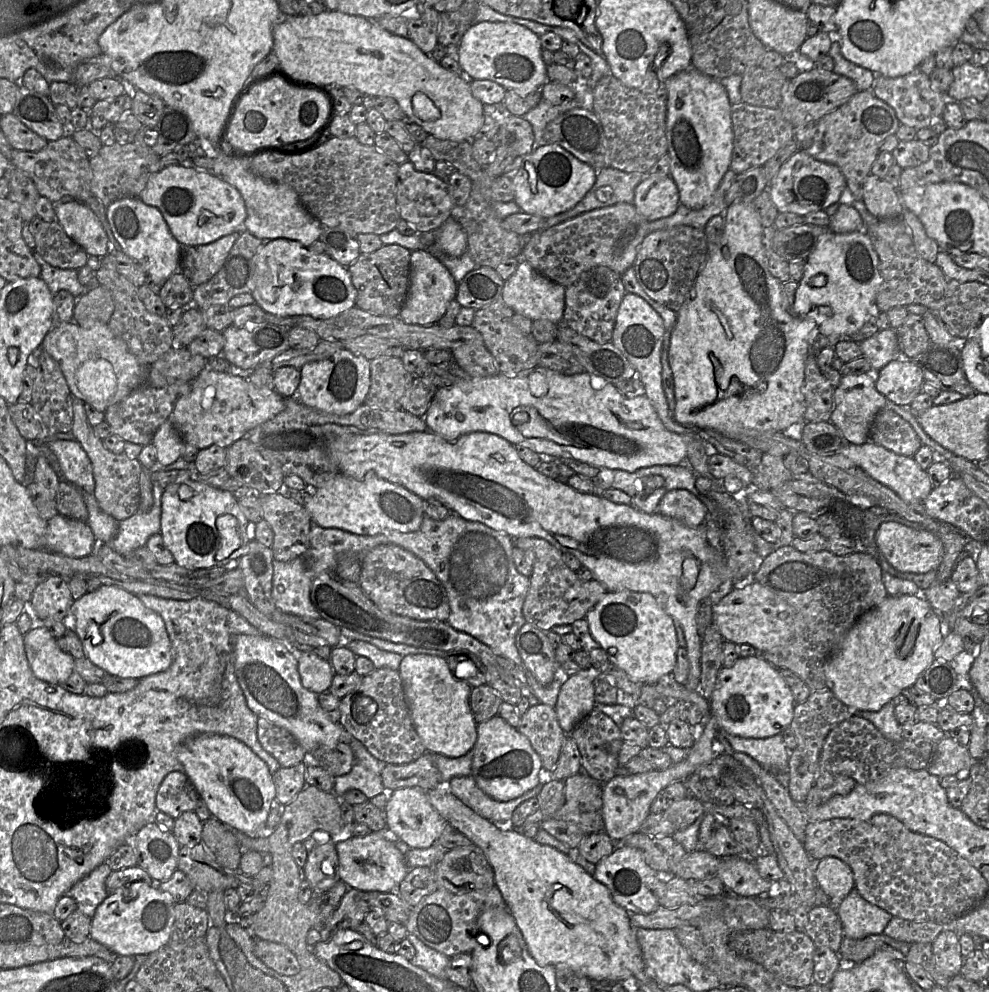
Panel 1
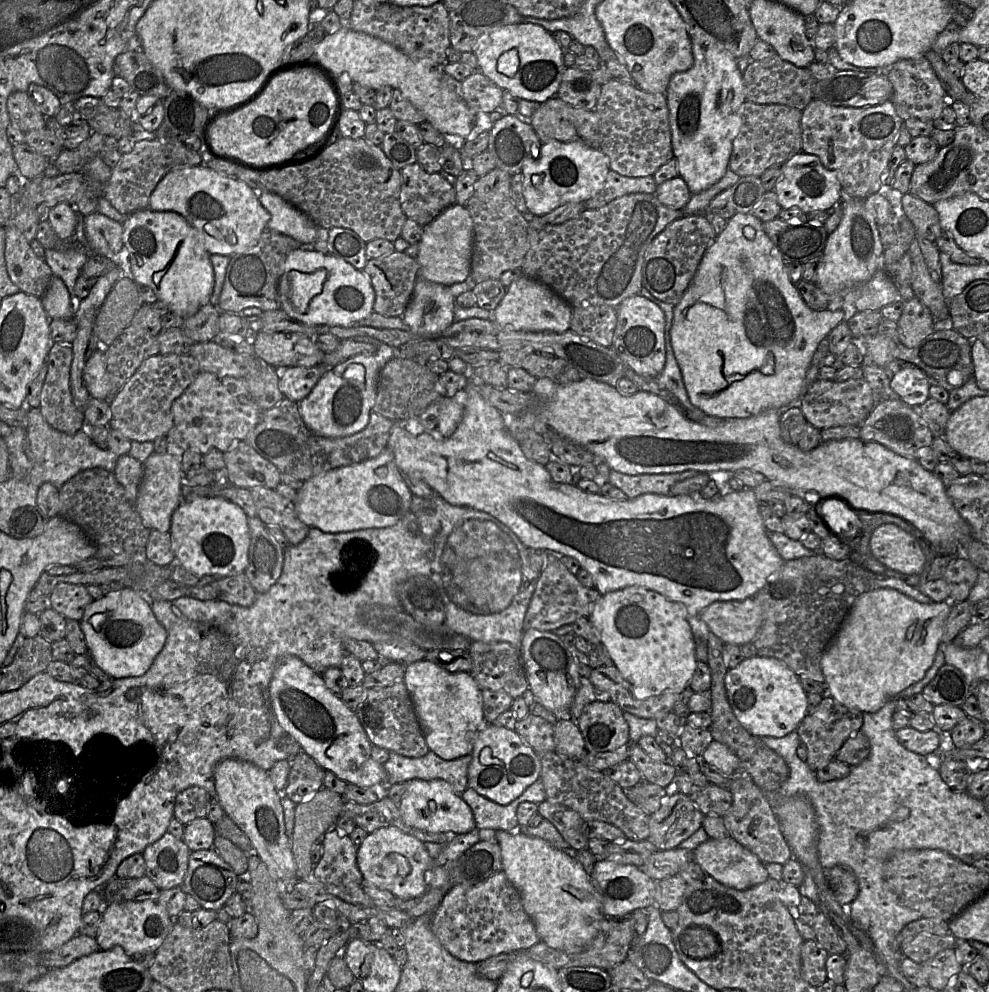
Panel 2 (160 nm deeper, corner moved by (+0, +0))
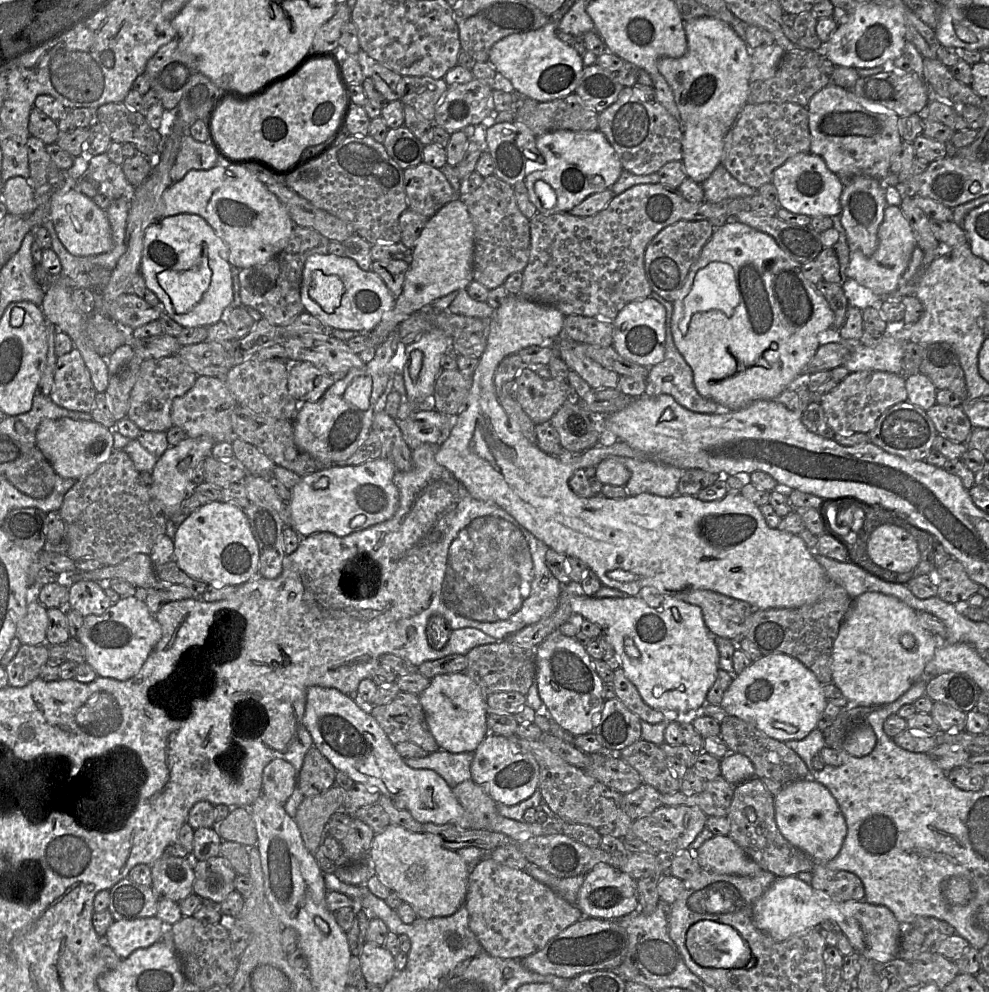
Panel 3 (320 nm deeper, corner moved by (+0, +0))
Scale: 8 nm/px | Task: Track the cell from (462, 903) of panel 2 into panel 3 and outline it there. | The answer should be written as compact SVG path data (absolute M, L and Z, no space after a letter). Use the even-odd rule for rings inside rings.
M489 857L470 870L464 906L469 913L469 928L480 945L499 958L522 959L531 955L584 917L577 905L570 904L526 871L507 867Z

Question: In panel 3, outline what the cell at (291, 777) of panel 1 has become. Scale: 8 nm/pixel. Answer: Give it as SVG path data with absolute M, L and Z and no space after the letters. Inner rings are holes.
M313 745L305 754L297 775L297 786L303 796L314 797L335 785L337 770Z

